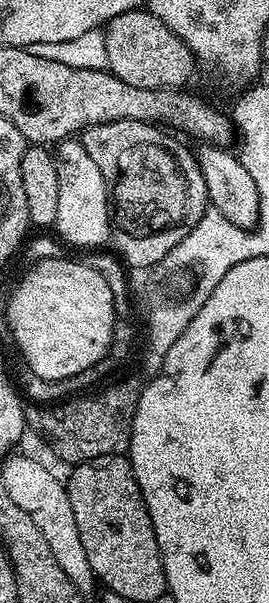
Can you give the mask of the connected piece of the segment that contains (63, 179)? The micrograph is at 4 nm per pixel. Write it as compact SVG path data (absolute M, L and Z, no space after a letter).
M68 138L59 141L54 149L57 162L57 182L59 184L59 201L57 201L57 218L54 231L59 231L71 244L79 248L98 249L112 239L111 209L105 178L101 178L101 170L97 170L97 162L89 158L82 139Z

